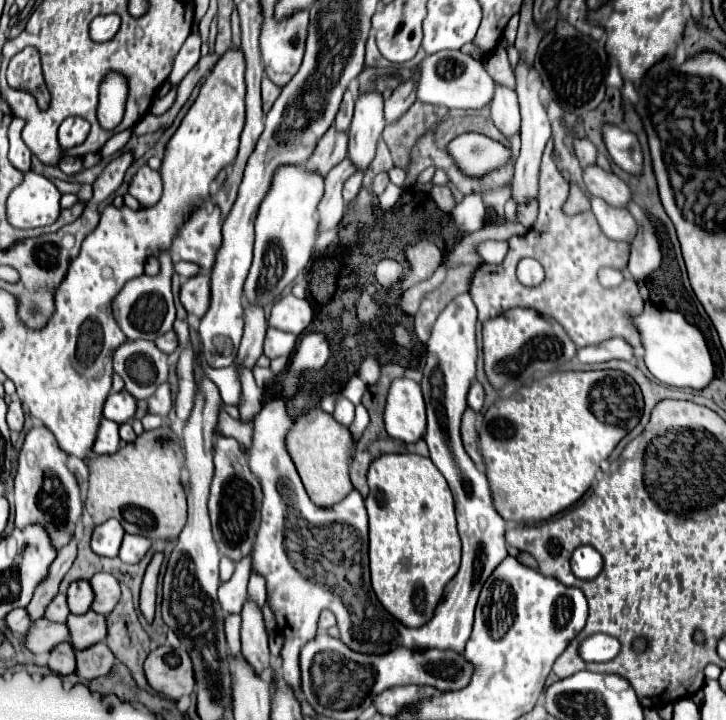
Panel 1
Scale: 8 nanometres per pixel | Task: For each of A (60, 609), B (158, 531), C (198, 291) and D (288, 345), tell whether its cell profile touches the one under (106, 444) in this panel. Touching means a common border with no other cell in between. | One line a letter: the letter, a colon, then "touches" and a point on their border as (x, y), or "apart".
A: apart
B: touches (104, 453)
C: apart
D: apart

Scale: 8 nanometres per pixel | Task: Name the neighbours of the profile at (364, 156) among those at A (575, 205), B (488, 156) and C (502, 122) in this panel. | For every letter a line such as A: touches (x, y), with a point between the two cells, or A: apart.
A: apart
B: apart
C: apart

